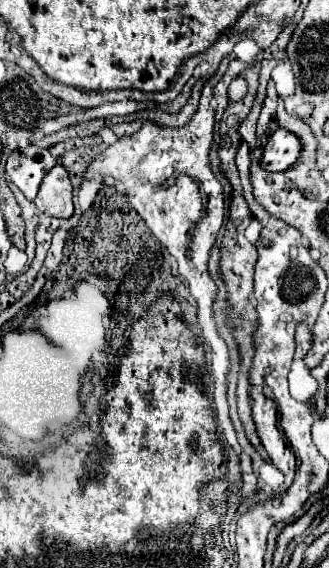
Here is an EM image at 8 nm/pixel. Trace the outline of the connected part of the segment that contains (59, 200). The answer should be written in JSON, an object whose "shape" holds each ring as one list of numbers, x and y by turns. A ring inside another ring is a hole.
{"shape":[[56,164,42,180,40,192,34,200,40,212,54,218,70,218,74,212,72,204,72,182,70,174,62,164]]}

